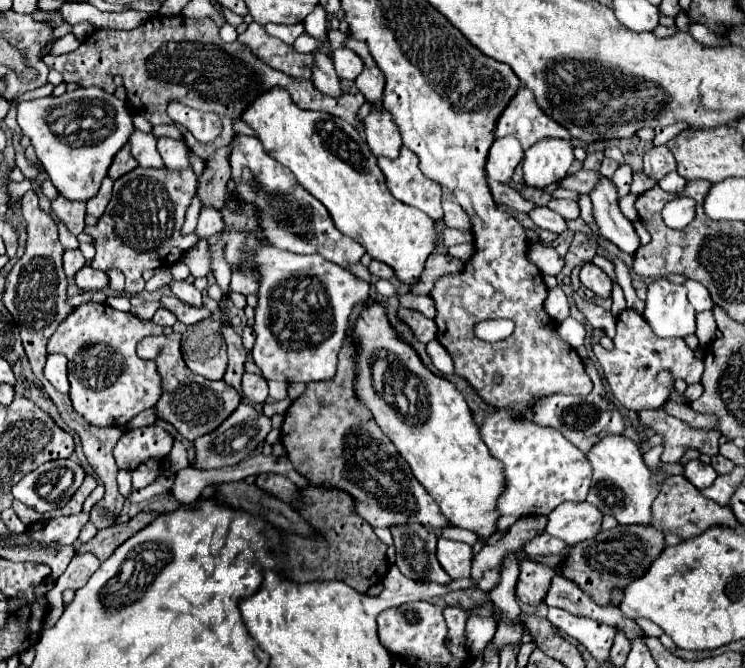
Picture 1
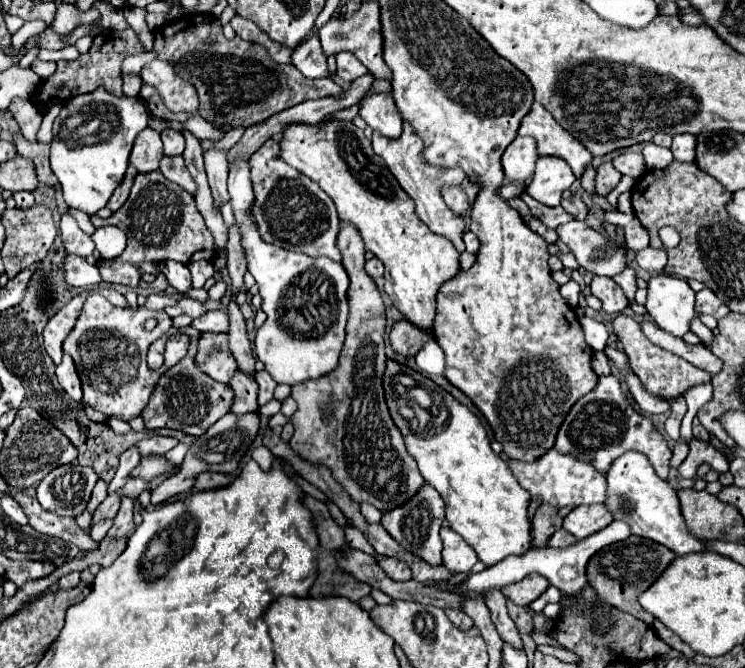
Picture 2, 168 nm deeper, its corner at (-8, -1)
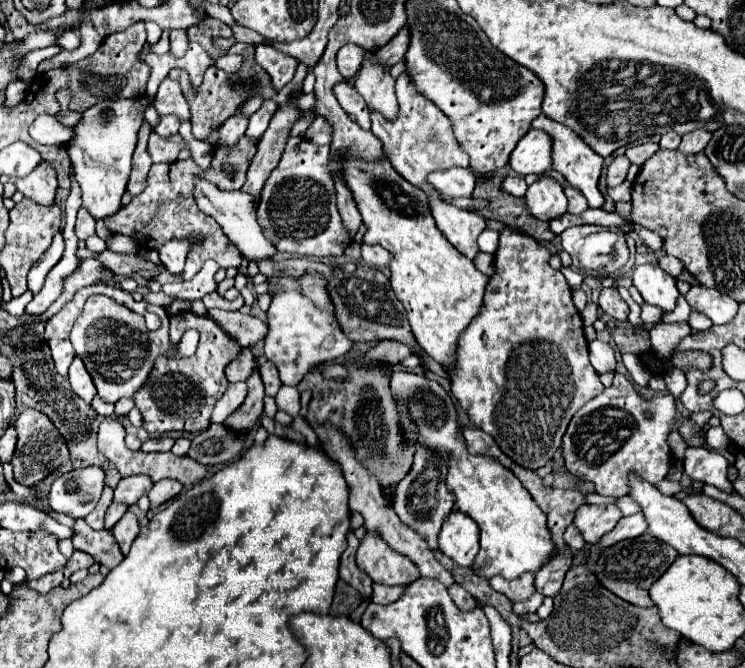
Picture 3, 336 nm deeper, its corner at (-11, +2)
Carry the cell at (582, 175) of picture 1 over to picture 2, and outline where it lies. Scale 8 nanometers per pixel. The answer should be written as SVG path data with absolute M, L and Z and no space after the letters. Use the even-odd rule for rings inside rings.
M603 163L599 169L597 169L597 179L595 179L595 187L597 187L597 193L599 195L609 195L617 183L621 181L621 173L613 167L613 163Z

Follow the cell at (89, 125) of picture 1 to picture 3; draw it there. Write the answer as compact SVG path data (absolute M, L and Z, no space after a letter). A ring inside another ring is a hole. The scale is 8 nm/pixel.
M146 96L132 100L102 100L82 112L82 118L74 126L74 136L66 142L72 172L82 190L82 206L96 220L120 210L120 200L132 170L132 152L148 106L150 102Z

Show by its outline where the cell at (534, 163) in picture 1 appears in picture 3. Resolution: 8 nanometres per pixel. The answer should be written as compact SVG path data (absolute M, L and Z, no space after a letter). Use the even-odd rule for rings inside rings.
M540 174L540 178L528 186L526 202L530 214L540 220L552 220L566 212L566 196L562 186L548 174Z

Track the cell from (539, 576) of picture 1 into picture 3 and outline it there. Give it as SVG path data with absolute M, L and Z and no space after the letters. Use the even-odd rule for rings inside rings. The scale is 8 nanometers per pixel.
M524 572L524 576L518 576L516 580L510 580L510 582L500 578L500 576L496 576L496 578L490 580L490 586L496 592L508 596L512 602L522 602L522 600L530 598L536 592L536 588L534 588L534 574L532 572Z

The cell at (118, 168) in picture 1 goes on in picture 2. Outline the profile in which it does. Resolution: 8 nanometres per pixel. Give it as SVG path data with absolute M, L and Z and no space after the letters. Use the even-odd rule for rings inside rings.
M147 127L145 131L141 131L141 135L137 135L129 163L133 163L139 173L149 173L159 169L161 159L163 159L161 137L157 131Z

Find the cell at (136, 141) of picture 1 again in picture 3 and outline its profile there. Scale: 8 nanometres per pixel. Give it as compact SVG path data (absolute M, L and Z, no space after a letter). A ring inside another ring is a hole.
M196 176L196 184L194 184L194 198L198 208L212 216L224 230L224 234L238 246L238 250L248 258L248 260L266 260L272 258L276 248L264 238L258 222L256 222L256 206L258 202L252 200L250 194L244 194L240 190L236 192L224 192L220 188L216 188L212 182L208 182L202 176Z

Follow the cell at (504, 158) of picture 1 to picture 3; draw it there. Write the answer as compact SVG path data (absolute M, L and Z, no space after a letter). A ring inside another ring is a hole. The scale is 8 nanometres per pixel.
M528 130L510 154L510 168L518 176L542 174L552 166L552 140L542 130Z

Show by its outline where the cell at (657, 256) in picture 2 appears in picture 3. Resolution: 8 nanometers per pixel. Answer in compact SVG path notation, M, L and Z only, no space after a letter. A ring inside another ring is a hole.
M668 254L658 256L658 264L660 264L660 268L664 268L664 272L668 272L668 274L674 276L674 278L682 272L682 264L680 264L680 260L676 260L674 256L668 256Z

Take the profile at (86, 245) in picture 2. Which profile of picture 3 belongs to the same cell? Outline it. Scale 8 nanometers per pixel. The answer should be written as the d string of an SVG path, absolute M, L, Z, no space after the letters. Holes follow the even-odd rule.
M86 208L78 210L78 220L76 220L76 228L74 228L78 240L86 240L90 236L96 234L96 220L88 214Z

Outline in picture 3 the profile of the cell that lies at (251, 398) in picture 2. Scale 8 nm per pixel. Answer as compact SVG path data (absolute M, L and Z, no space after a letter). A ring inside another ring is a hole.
M236 382L236 384L230 384L230 388L226 390L226 394L218 400L218 404L214 406L214 412L212 412L212 422L224 422L226 416L236 410L244 396L248 394L248 388L246 388L246 382Z

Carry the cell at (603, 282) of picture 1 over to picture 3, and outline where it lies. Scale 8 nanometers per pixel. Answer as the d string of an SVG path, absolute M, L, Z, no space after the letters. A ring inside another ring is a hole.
M602 288L600 298L598 298L598 306L612 316L614 320L626 320L628 318L628 304L620 298L616 288Z

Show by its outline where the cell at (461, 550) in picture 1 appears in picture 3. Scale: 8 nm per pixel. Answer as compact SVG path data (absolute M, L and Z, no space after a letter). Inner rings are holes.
M452 512L440 530L440 550L460 566L472 566L478 552L478 526L472 518Z

